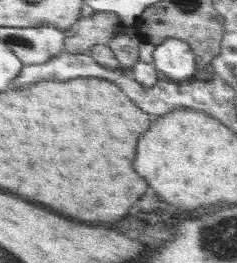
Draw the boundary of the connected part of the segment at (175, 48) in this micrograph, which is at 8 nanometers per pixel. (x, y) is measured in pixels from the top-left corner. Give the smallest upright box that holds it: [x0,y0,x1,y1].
[153,40,197,81]

